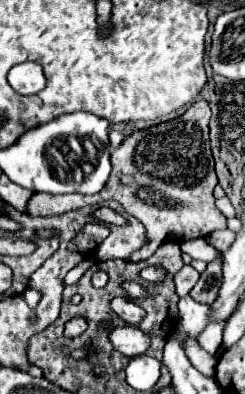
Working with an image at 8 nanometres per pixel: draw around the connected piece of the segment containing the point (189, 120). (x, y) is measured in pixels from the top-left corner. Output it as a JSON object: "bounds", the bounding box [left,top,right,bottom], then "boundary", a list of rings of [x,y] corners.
{"bounds":[26,100,228,262],"boundary":[[[196,100],[180,118],[126,136],[110,156],[110,182],[106,182],[102,192],[94,196],[32,194],[26,212],[30,216],[52,216],[68,212],[69,206],[96,206],[102,200],[116,200],[146,228],[146,244],[130,254],[128,260],[132,262],[148,260],[154,248],[164,240],[182,242],[210,236],[214,230],[224,230],[228,226],[226,218],[214,206],[212,196],[218,180],[214,174],[214,158],[210,154],[208,120],[210,106],[204,100]]]}

